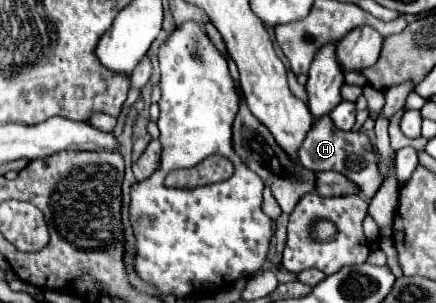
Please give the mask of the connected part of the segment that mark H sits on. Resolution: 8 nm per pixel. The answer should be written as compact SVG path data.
M328 115L314 121L312 129L308 131L308 137L302 141L302 145L298 149L298 161L312 171L338 171L338 173L346 175L350 181L354 181L360 187L362 197L366 201L370 201L380 187L378 157L376 157L376 151L374 151L370 139L360 131L336 129Z

